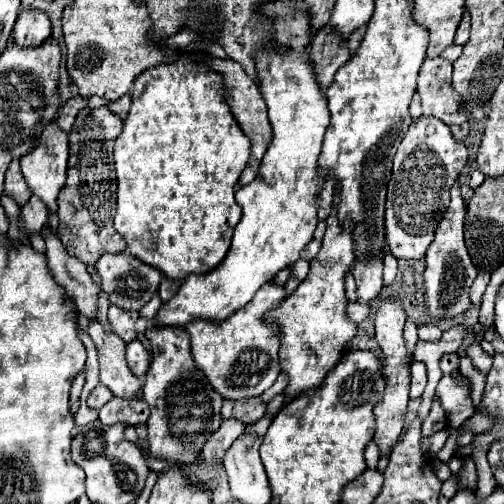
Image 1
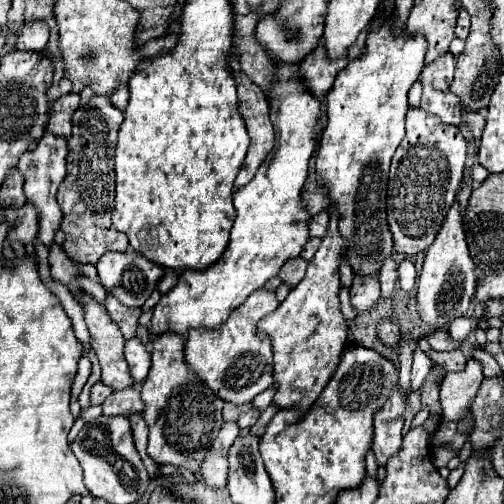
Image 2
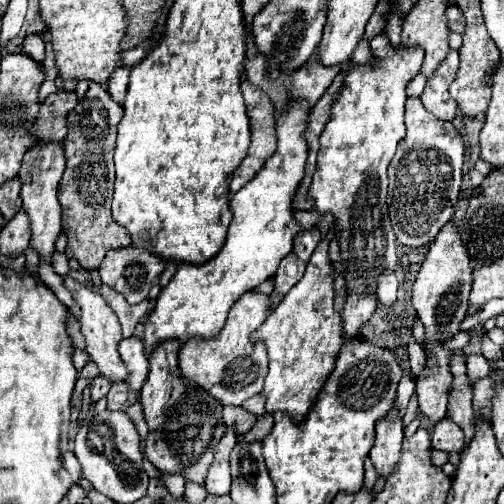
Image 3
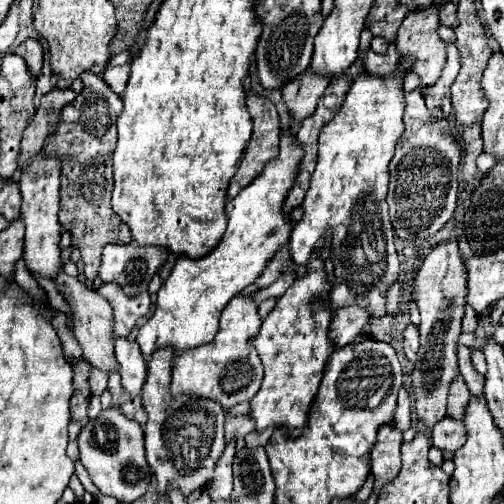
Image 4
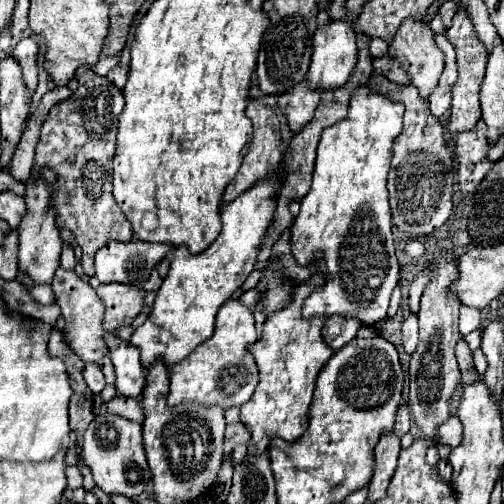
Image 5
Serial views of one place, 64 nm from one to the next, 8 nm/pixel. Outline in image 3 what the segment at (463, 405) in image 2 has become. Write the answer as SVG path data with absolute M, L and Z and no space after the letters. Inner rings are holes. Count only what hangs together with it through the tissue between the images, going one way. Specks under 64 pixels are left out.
M470 354L466 358L466 368L468 368L468 380L472 382L489 375L490 362L481 355Z

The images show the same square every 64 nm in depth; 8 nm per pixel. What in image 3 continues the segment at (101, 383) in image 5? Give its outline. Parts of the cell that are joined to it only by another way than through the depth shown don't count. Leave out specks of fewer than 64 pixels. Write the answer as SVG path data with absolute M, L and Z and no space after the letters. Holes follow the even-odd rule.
M96 376L90 386L92 386L92 400L94 402L104 398L108 394L108 388L110 388L110 384L108 384L108 380L104 380L104 376Z

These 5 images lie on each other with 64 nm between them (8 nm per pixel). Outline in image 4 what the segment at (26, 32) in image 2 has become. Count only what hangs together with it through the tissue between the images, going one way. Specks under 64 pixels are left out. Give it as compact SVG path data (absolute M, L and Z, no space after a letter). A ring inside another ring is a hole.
M28 38L14 52L24 58L24 62L30 68L32 78L36 78L38 72L40 72L40 68L42 68L42 46L40 46L40 42L36 38Z

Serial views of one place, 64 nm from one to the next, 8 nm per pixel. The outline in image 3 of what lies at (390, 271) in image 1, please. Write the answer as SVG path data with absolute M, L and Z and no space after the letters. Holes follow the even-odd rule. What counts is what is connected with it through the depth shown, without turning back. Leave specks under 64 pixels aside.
M384 272L378 282L376 296L384 306L392 306L396 302L396 292L398 292L398 278L394 272Z

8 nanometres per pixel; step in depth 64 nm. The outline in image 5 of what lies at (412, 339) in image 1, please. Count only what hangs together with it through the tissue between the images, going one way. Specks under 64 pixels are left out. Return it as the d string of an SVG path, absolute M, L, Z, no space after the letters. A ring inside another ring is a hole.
M400 406L398 416L396 416L396 424L394 424L394 434L396 434L398 438L402 438L404 434L408 434L410 426L412 426L410 412L408 412L408 408L406 408L406 406Z

